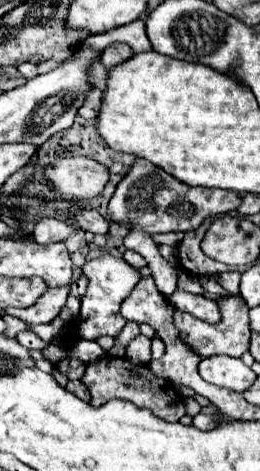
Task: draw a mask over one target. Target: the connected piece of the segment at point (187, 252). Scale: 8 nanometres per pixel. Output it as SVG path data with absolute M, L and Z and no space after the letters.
M208 217L198 229L184 233L184 239L178 245L178 265L194 275L218 275L228 271L228 265L216 263L200 251L200 239L204 237L204 231L210 227L210 223L212 219Z

